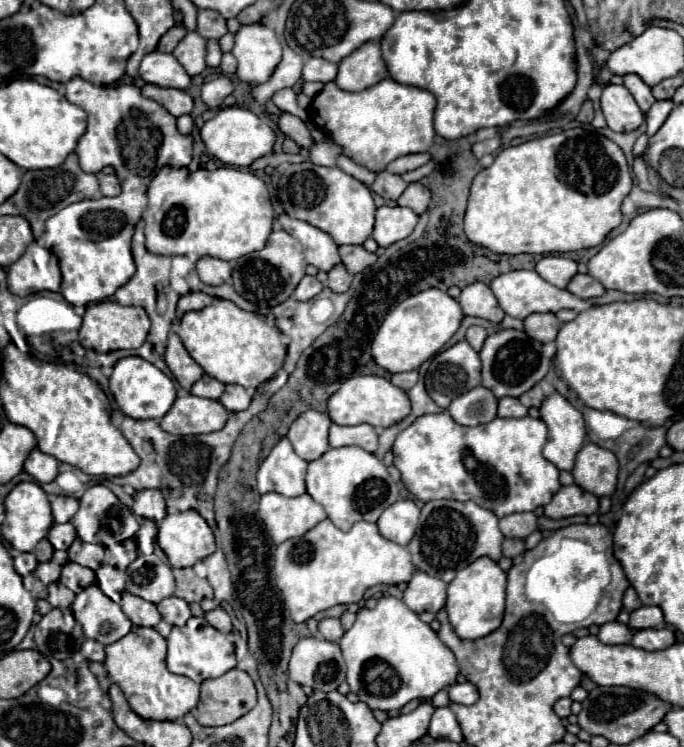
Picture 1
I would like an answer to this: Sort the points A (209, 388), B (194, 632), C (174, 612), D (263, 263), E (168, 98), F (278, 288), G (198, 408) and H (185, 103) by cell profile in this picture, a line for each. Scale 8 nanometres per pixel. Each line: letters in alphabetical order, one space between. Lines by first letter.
A
B
C
D F
E H
G

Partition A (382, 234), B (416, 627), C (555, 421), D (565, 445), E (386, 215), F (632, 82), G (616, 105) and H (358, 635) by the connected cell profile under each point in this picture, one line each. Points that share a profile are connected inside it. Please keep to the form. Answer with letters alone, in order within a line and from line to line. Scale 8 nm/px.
A E
B H
C D
F
G

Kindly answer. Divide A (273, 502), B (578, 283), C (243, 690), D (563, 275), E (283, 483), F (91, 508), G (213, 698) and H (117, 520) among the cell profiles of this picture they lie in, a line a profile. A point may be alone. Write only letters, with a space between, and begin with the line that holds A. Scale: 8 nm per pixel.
A
B
C G
D
E
F H

